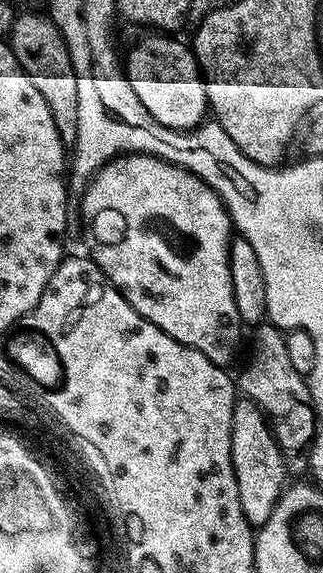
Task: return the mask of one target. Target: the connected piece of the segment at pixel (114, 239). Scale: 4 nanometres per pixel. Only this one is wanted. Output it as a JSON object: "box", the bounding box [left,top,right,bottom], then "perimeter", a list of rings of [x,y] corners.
{"box":[81,153,245,366],"perimeter":[[[125,153],[113,158],[88,181],[86,189],[82,190],[81,197],[83,197],[81,211],[91,211],[91,215],[95,215],[86,228],[89,233],[97,233],[97,241],[101,241],[98,259],[101,259],[101,267],[105,267],[103,274],[119,290],[119,294],[145,320],[161,327],[161,331],[165,331],[165,335],[177,339],[182,345],[188,345],[190,349],[201,351],[201,355],[205,355],[215,365],[230,366],[230,361],[234,359],[235,352],[239,349],[239,340],[243,337],[245,326],[243,320],[237,315],[237,303],[233,299],[233,283],[229,275],[229,247],[233,240],[233,226],[231,216],[227,214],[222,199],[197,175],[176,165],[171,165],[167,161],[151,157],[147,153]]]}

